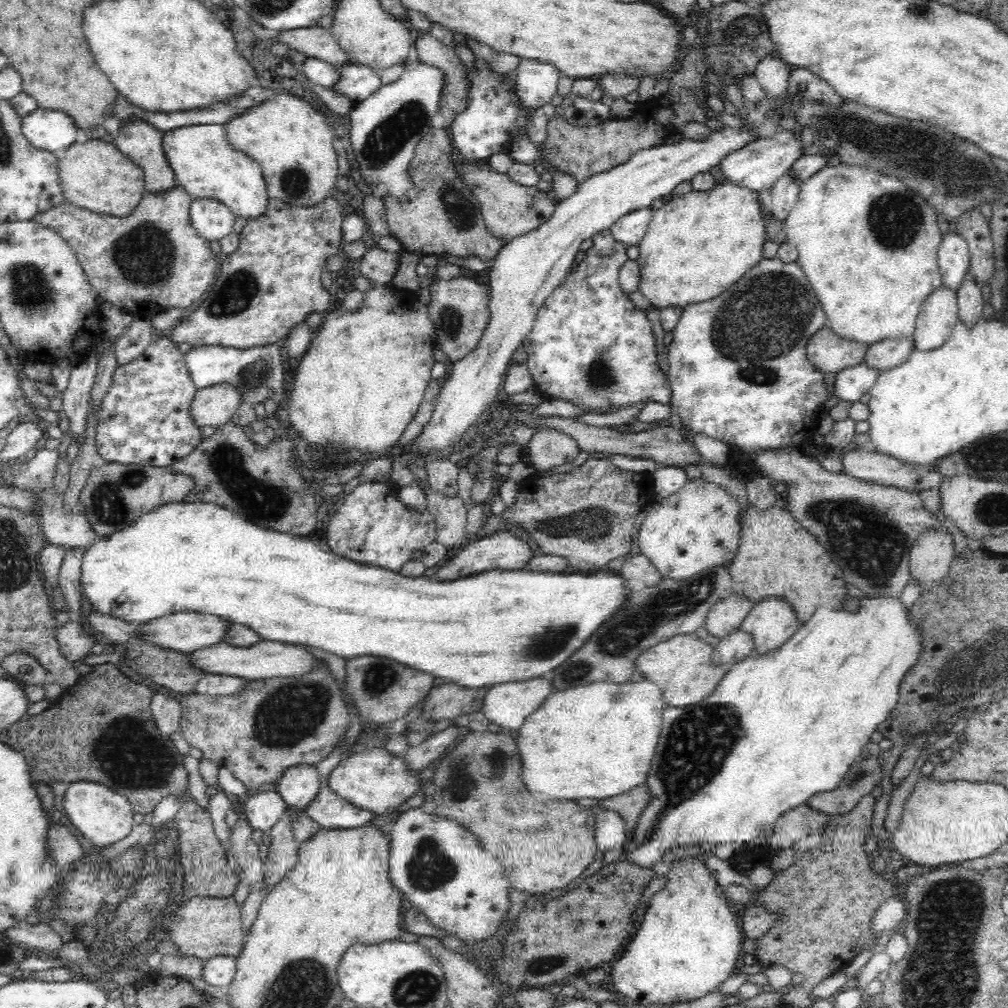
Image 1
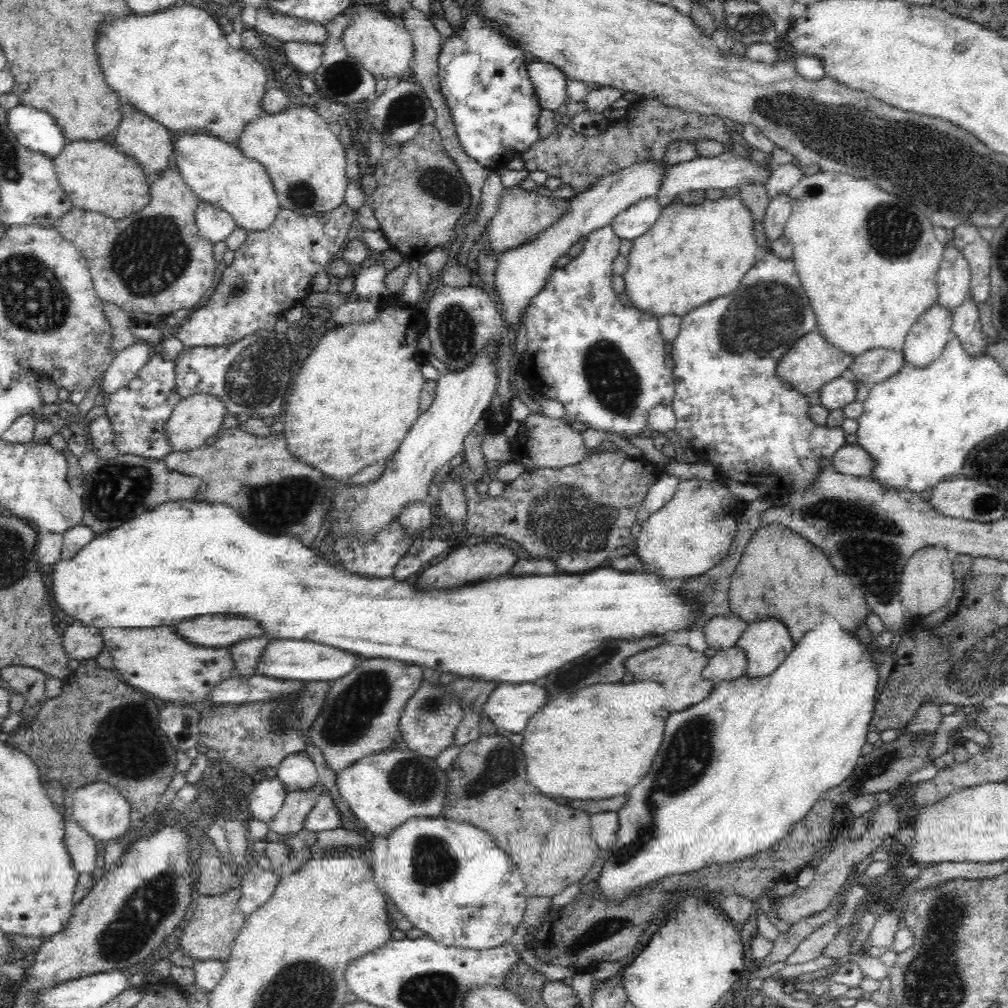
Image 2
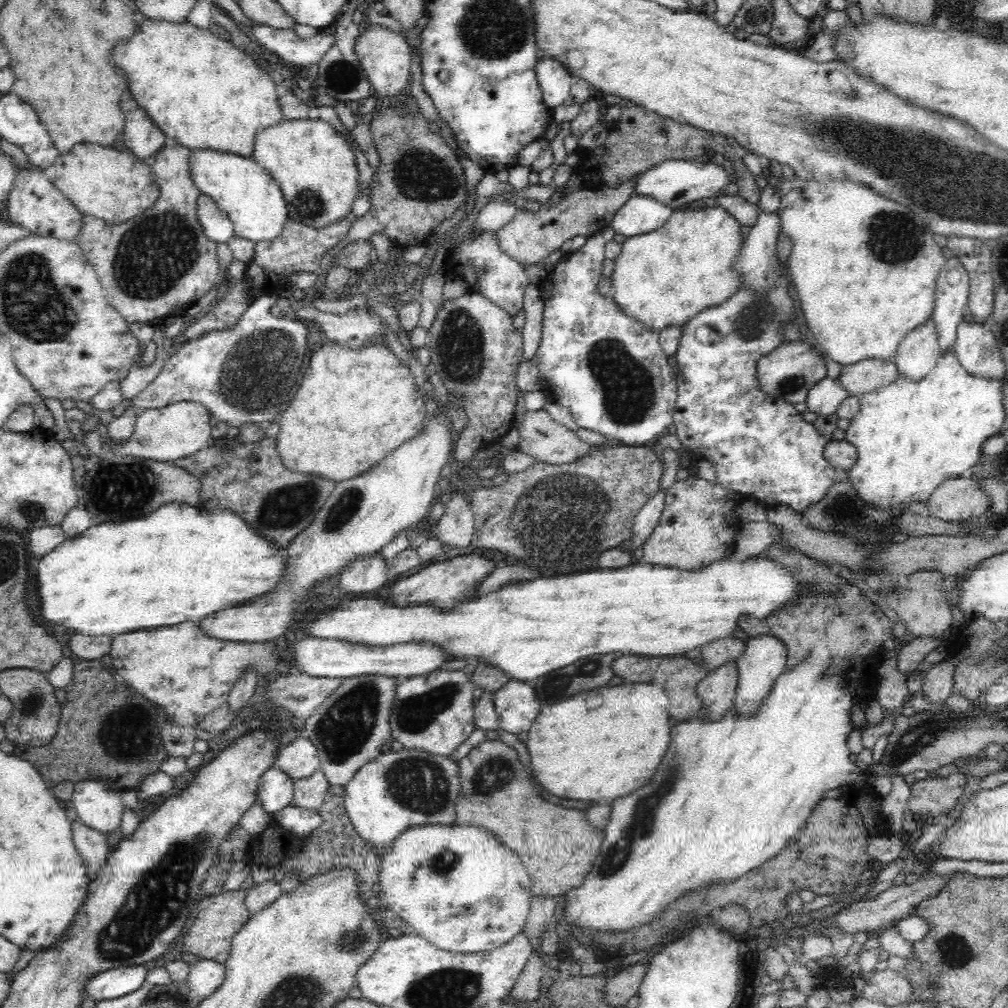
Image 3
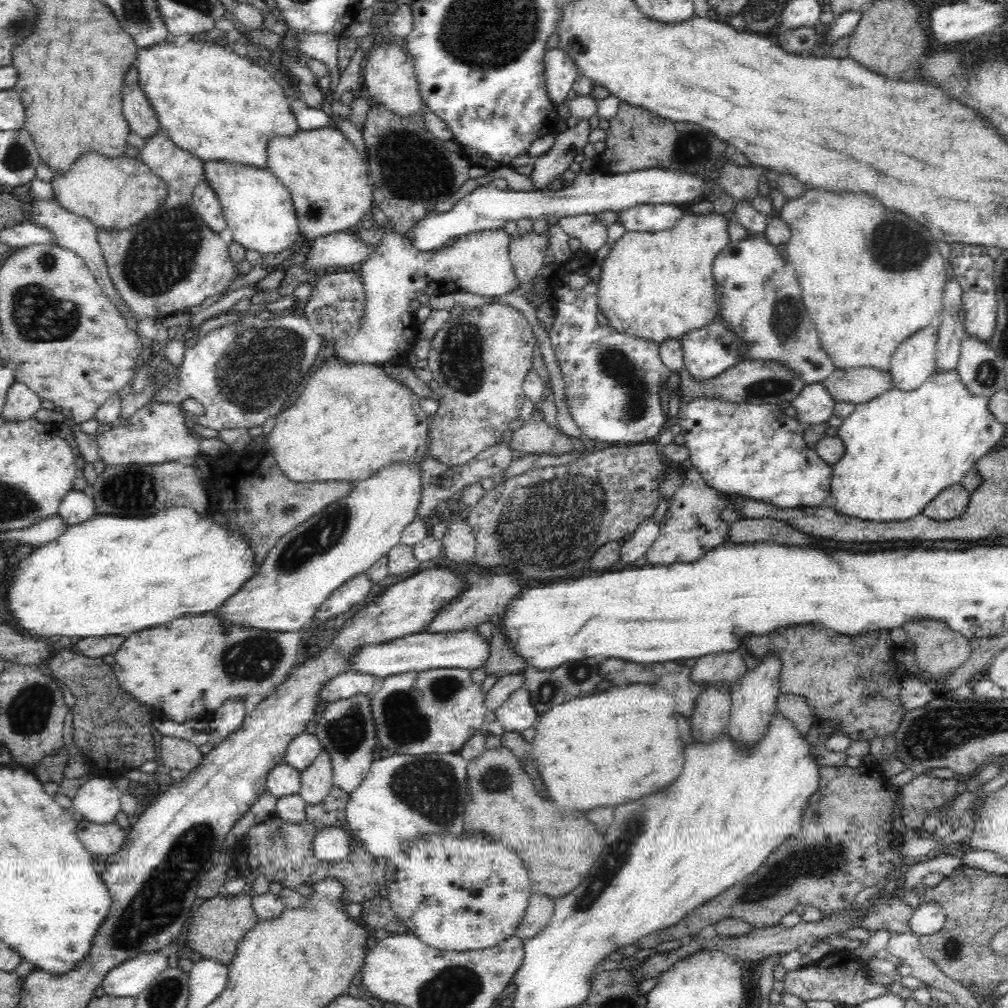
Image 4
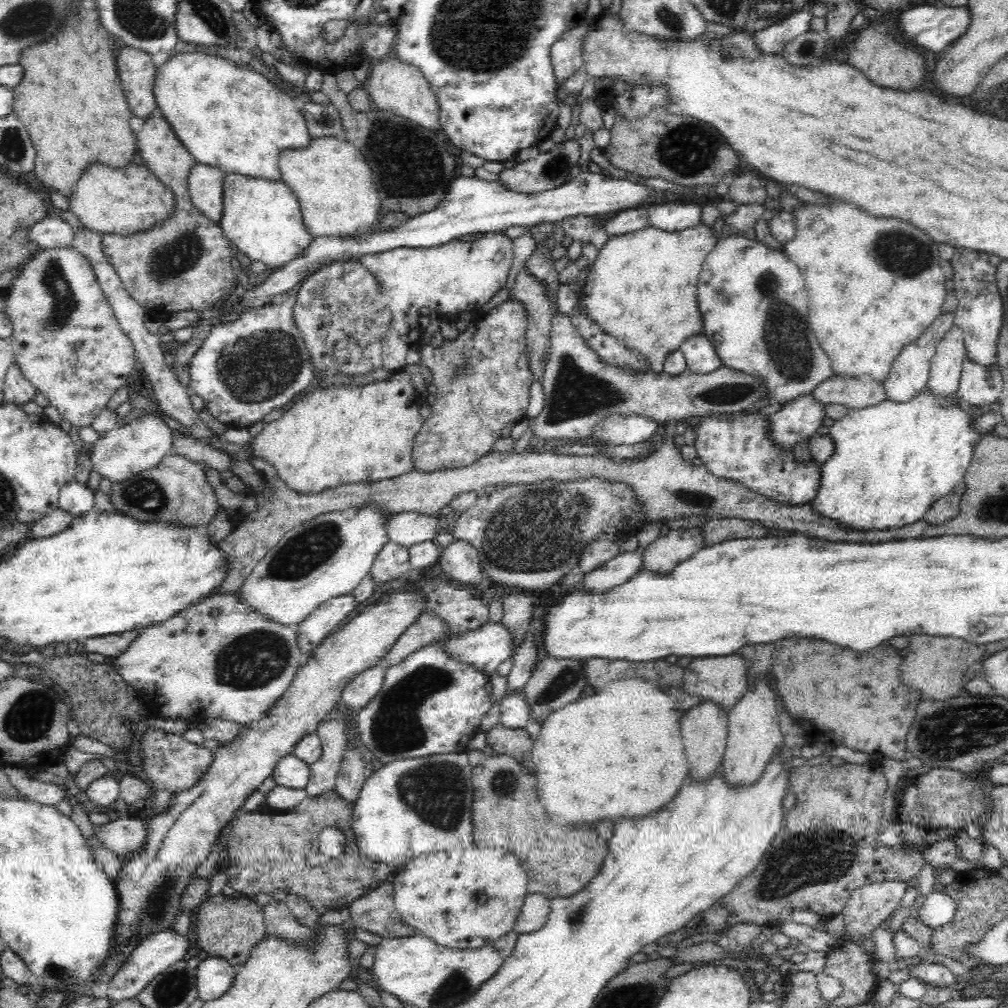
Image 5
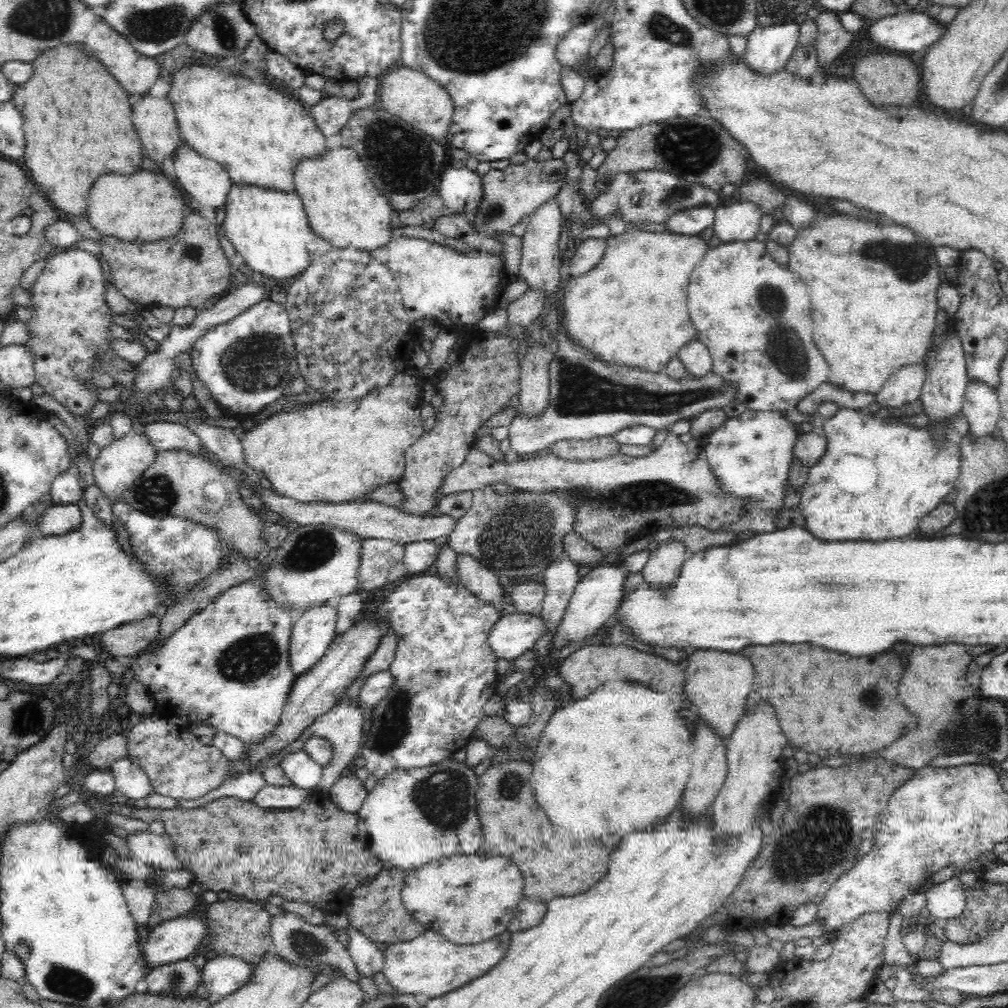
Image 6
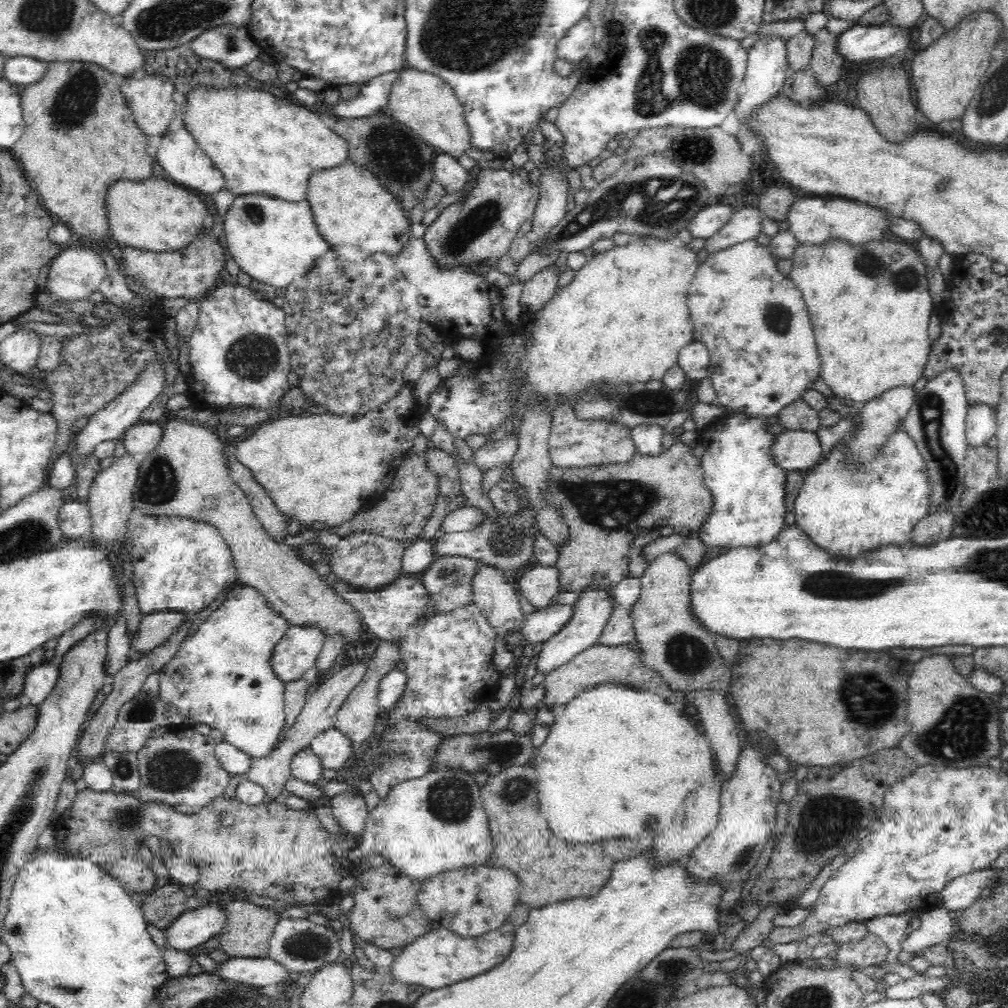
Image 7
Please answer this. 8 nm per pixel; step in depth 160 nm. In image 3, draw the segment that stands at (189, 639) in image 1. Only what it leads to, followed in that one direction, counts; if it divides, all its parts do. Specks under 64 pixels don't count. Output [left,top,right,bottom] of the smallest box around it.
[199,413,452,642]

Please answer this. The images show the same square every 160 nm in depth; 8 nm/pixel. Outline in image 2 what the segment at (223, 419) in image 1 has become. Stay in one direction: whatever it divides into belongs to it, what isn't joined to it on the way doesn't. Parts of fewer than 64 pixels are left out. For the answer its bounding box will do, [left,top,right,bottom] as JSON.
[166,394,227,452]

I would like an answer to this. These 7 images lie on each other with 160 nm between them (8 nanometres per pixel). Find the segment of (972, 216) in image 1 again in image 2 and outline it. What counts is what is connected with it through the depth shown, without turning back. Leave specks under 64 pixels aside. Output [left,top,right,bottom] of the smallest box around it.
[952,222,991,305]

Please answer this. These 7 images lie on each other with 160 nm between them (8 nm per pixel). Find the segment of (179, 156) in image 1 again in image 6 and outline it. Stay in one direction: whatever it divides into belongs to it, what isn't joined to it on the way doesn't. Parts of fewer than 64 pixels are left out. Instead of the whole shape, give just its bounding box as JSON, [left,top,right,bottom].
[221,183,331,281]

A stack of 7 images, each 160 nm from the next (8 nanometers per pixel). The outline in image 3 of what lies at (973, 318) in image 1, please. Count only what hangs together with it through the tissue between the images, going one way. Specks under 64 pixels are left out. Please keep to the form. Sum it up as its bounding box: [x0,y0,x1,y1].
[955,321,1005,380]

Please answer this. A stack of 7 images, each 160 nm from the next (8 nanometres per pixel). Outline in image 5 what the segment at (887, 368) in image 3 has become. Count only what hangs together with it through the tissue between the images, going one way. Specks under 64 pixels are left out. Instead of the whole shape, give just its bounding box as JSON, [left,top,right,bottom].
[810,374,886,409]

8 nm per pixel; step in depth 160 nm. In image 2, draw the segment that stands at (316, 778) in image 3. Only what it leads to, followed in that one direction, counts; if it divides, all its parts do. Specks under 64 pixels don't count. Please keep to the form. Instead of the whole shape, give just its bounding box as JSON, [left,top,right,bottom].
[269,784,325,834]

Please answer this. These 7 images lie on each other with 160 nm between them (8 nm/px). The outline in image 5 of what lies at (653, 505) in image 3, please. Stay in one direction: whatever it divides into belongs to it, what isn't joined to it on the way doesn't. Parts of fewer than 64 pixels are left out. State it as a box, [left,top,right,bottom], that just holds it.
[580,548,643,593]

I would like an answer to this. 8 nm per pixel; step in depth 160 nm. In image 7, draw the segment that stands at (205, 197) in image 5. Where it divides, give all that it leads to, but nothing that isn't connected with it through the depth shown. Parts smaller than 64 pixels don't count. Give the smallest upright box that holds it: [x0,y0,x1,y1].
[156,126,224,195]

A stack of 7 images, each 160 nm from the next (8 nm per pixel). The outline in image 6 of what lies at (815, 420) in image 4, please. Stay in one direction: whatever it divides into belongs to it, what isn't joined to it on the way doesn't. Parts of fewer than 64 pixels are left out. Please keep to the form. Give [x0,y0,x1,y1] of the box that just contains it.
[701,410,798,534]

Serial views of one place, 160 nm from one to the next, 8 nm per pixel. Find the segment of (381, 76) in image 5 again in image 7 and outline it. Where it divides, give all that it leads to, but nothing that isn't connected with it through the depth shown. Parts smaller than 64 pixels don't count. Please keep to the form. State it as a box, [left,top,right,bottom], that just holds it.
[386,68,472,157]

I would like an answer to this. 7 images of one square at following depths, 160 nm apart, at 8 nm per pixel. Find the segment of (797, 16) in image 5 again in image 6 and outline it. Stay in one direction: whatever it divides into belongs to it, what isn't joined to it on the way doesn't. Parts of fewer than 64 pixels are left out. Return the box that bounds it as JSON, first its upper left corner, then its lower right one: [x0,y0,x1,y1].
[746,21,798,78]

